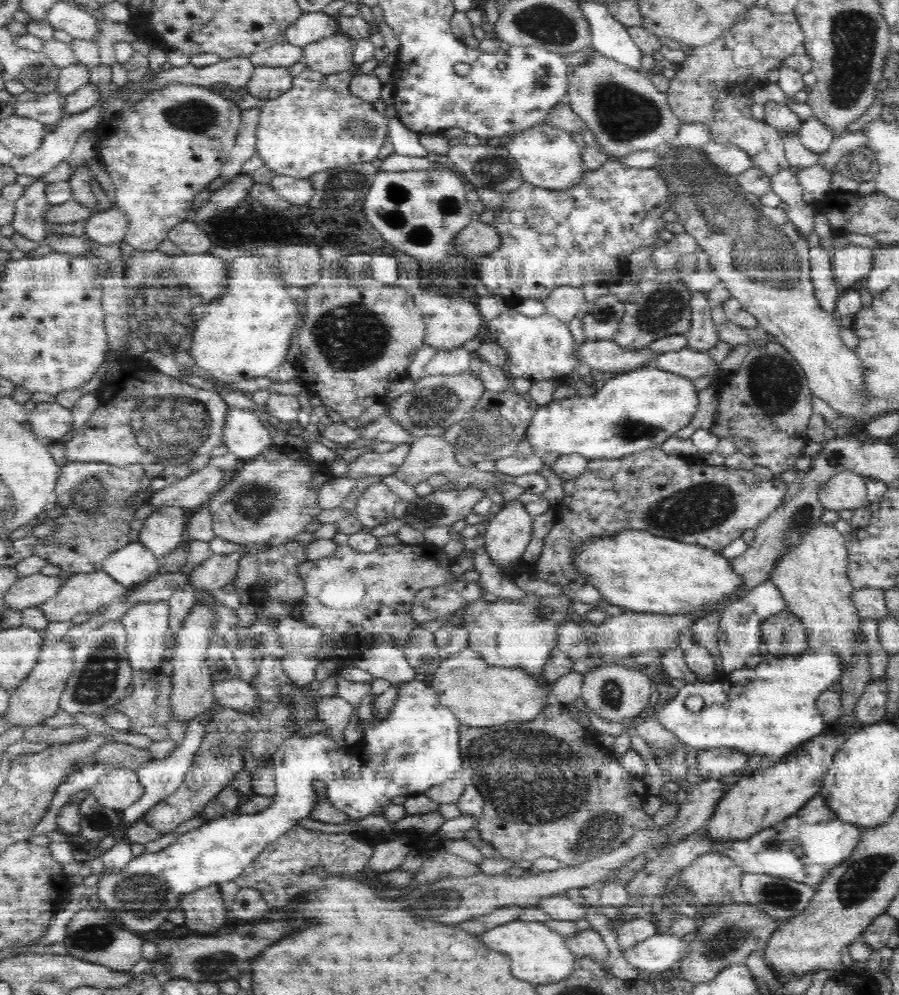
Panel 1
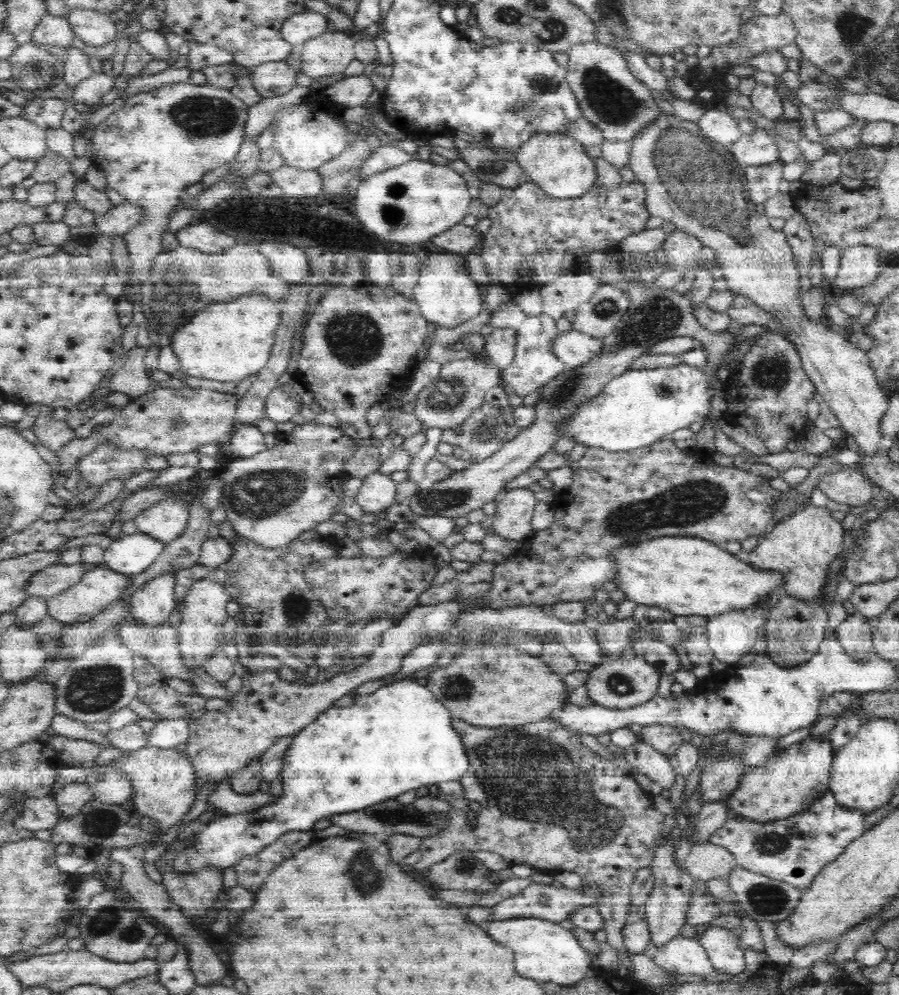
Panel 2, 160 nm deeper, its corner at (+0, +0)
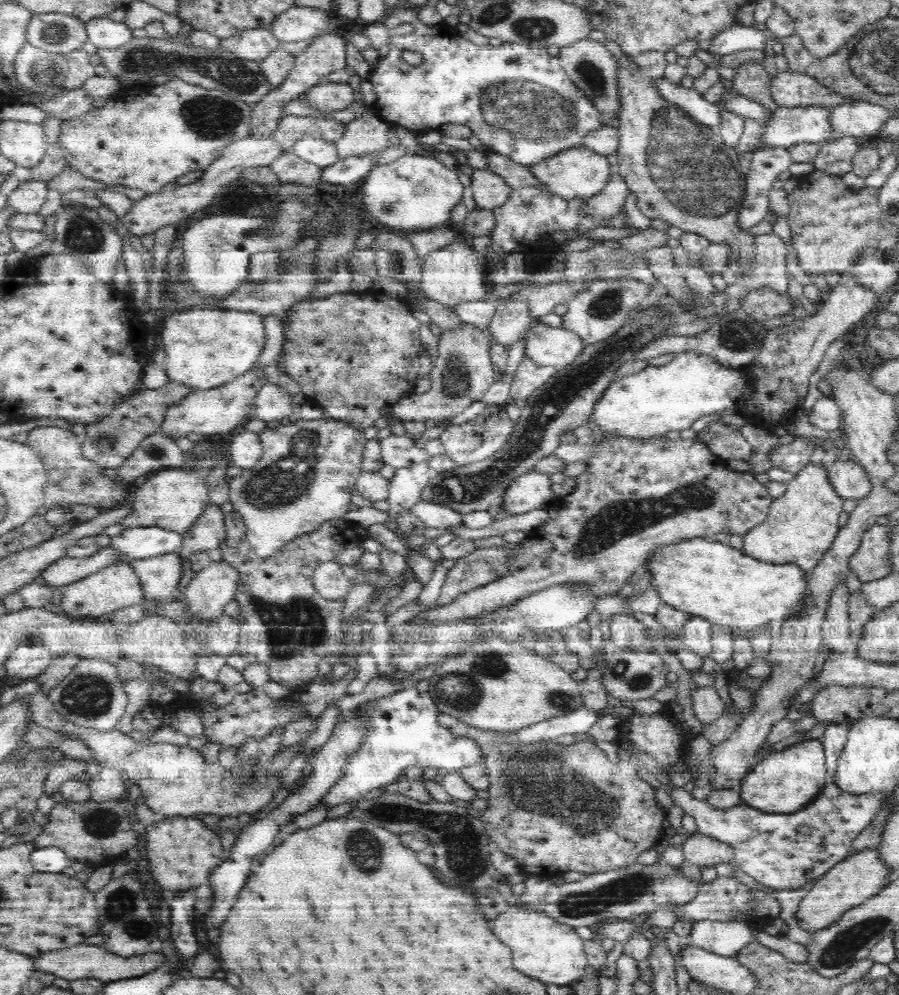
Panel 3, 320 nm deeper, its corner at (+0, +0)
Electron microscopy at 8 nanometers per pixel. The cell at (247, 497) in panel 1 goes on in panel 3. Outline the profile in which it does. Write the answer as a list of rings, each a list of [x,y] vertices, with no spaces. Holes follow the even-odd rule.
[[[330,418],[314,421],[298,421],[276,428],[266,428],[257,434],[263,446],[260,460],[253,468],[234,471],[227,479],[230,485],[229,502],[233,510],[244,519],[247,539],[253,551],[260,557],[272,556],[298,535],[316,530],[324,523],[347,514],[355,494],[356,480],[362,474],[361,463],[364,448],[369,441],[362,431]]]

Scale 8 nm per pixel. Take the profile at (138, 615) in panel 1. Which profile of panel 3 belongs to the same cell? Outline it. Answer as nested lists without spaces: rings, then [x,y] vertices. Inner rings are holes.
[[[178,551],[140,559],[130,565],[139,576],[144,598],[150,602],[170,602],[172,592],[182,579],[182,558]]]

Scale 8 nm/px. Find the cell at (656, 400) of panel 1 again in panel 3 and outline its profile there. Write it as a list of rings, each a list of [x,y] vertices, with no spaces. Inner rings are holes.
[[[690,352],[678,353],[678,356],[664,364],[664,366],[647,367],[634,375],[626,376],[618,381],[613,381],[605,394],[595,405],[593,414],[595,423],[604,434],[611,439],[614,432],[622,434],[623,438],[630,437],[660,437],[672,430],[684,430],[690,428],[698,419],[720,414],[725,410],[736,409],[736,400],[749,396],[749,381],[745,380],[742,369],[733,370],[723,366],[704,354],[692,354]]]

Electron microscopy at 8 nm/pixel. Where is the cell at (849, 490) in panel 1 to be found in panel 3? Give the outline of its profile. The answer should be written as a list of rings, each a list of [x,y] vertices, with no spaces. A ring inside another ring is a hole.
[[[835,461],[827,472],[829,483],[843,500],[860,500],[871,494],[872,484],[864,468],[856,461]]]

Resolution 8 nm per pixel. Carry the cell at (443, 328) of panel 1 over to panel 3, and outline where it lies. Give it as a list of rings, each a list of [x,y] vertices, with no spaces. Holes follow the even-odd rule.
[[[467,236],[460,242],[449,244],[439,251],[429,252],[421,266],[421,290],[428,302],[440,303],[440,306],[454,308],[460,303],[479,302],[488,298],[482,256],[474,251]]]

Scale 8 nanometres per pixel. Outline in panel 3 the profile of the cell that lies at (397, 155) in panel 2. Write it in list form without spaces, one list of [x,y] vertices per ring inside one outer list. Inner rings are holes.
[[[371,155],[355,156],[338,159],[333,165],[322,167],[321,180],[323,183],[352,184],[365,179],[367,174],[376,166]]]

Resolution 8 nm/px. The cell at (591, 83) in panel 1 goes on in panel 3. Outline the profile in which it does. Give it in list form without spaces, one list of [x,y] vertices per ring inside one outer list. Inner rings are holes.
[[[590,38],[579,40],[561,48],[557,57],[560,59],[560,64],[566,71],[568,78],[576,84],[576,87],[584,95],[588,96],[596,111],[600,111],[605,126],[607,126],[610,118],[618,119],[619,110],[622,108],[622,97],[618,85],[618,59],[601,42]]]

